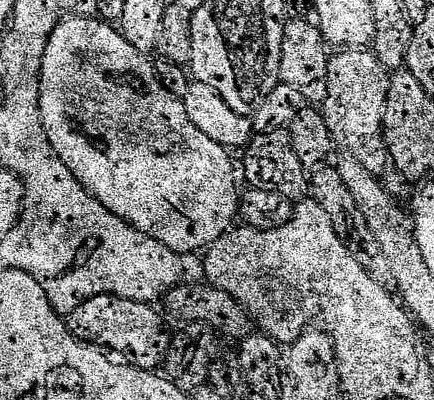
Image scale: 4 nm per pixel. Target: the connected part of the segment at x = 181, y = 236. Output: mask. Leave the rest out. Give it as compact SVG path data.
M103 27L100 33L91 33L88 37L62 37L56 35L47 43L47 50L43 56L43 66L39 76L39 102L41 111L37 115L38 120L45 123L45 131L49 135L49 143L53 151L73 171L73 175L110 212L117 214L118 217L126 221L133 228L141 230L147 237L159 240L172 250L187 254L198 254L200 251L210 249L217 239L221 239L227 233L230 233L237 221L239 212L240 186L235 186L235 177L237 181L237 165L231 162L232 154L223 145L213 143L205 131L197 131L193 119L189 119L189 111L185 111L182 97L173 95L163 86L163 80L156 73L152 58L145 53L139 53L137 47L133 47L123 38L122 32L115 27Z

